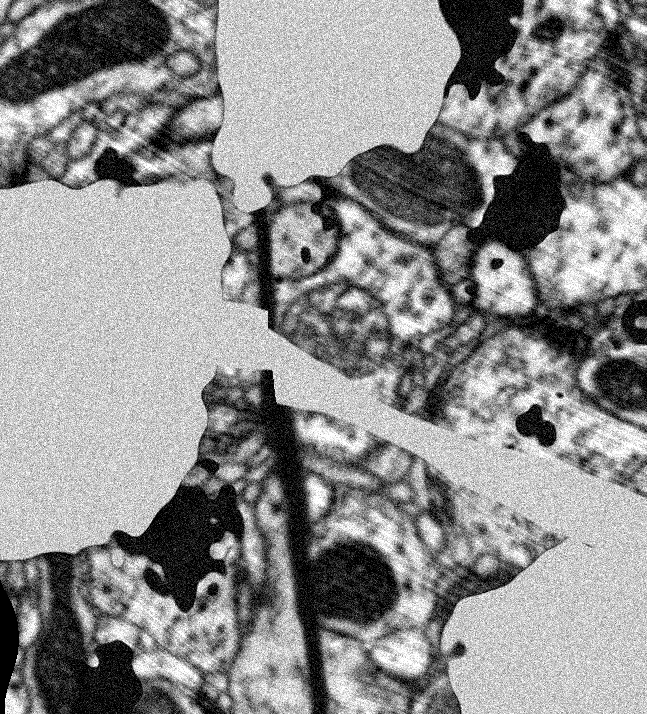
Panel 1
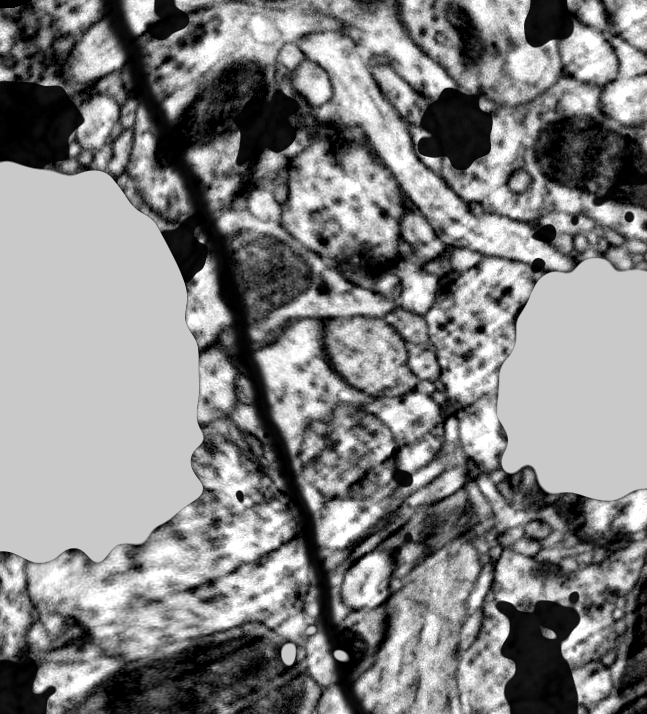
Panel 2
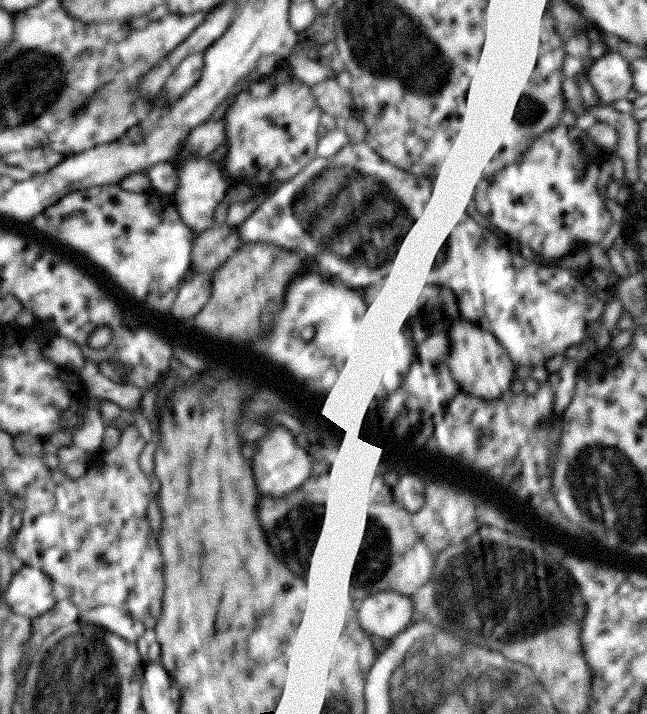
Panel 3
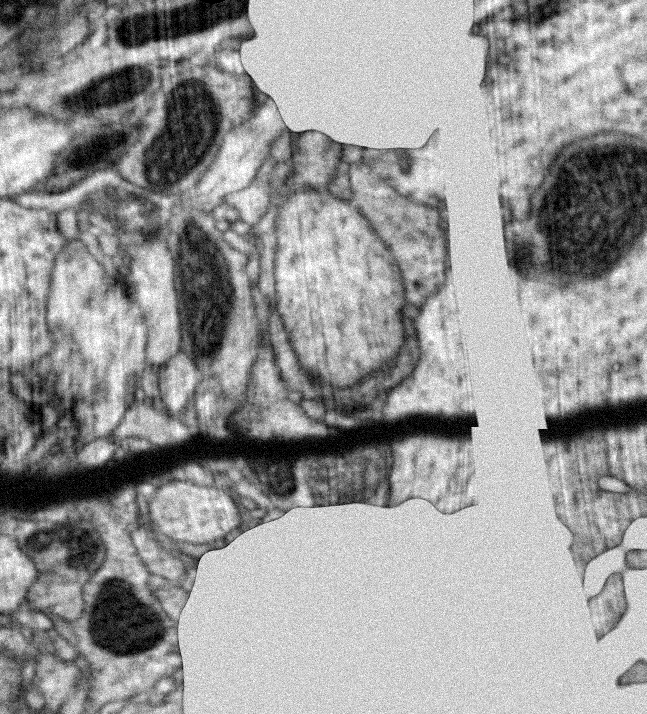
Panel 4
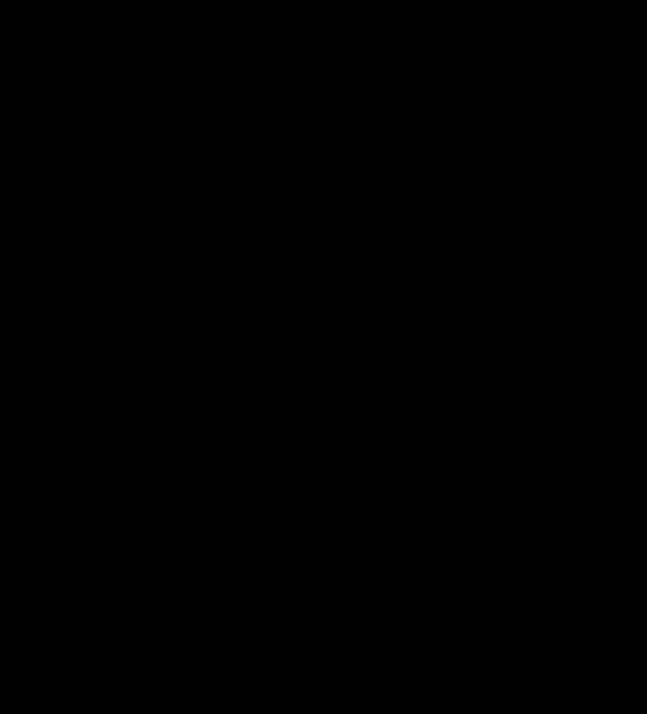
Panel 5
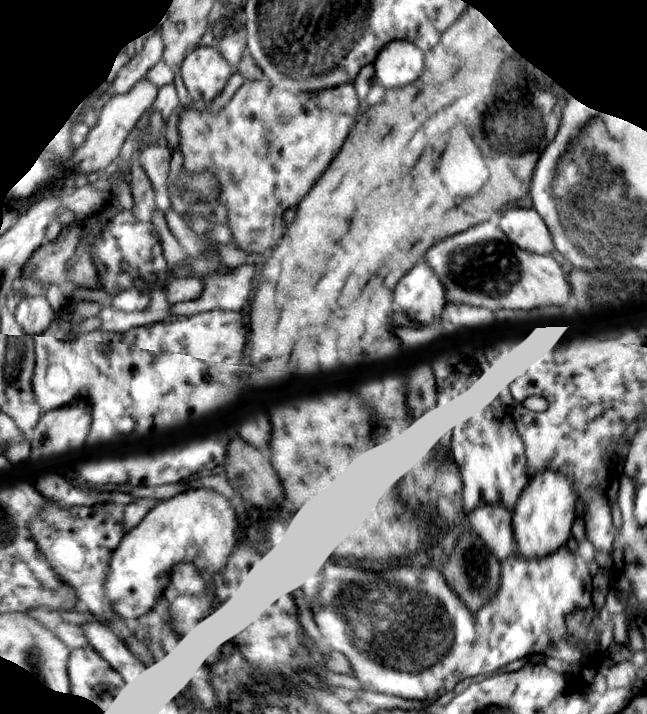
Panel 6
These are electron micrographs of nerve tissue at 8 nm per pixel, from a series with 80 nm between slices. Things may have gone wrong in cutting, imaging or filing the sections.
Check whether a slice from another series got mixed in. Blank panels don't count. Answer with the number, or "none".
4

